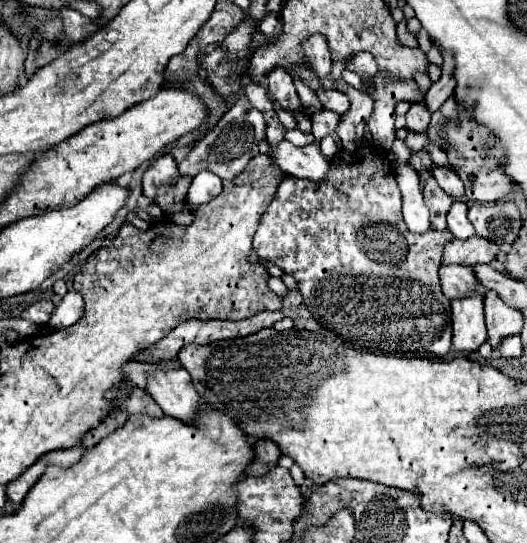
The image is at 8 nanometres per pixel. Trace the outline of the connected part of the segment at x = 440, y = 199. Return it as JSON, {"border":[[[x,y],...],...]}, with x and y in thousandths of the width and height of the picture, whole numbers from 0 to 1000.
{"border":[[[814,317],[814,328],[806,331],[806,343],[803,343],[803,357],[806,357],[806,376],[818,390],[818,413],[825,424],[844,424],[848,420],[848,409],[844,409],[844,394],[848,394],[848,383],[856,379],[860,365],[848,361],[825,335],[822,320]]]}

